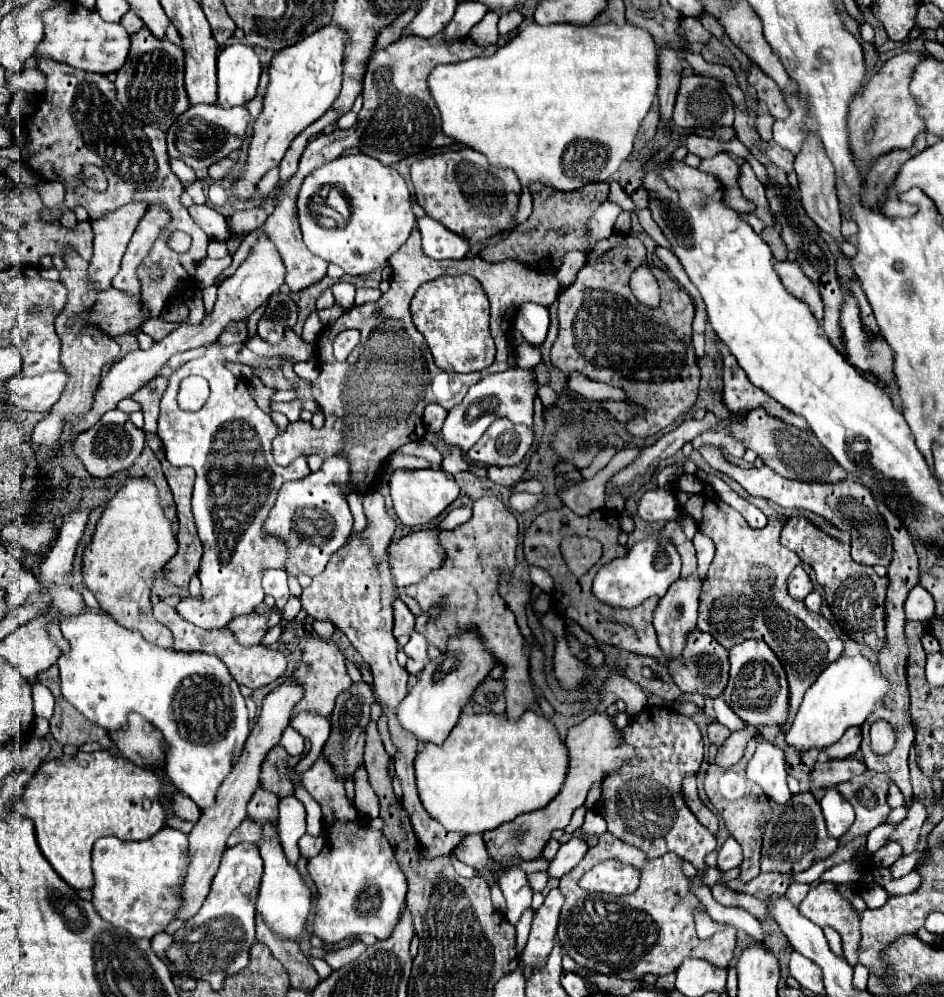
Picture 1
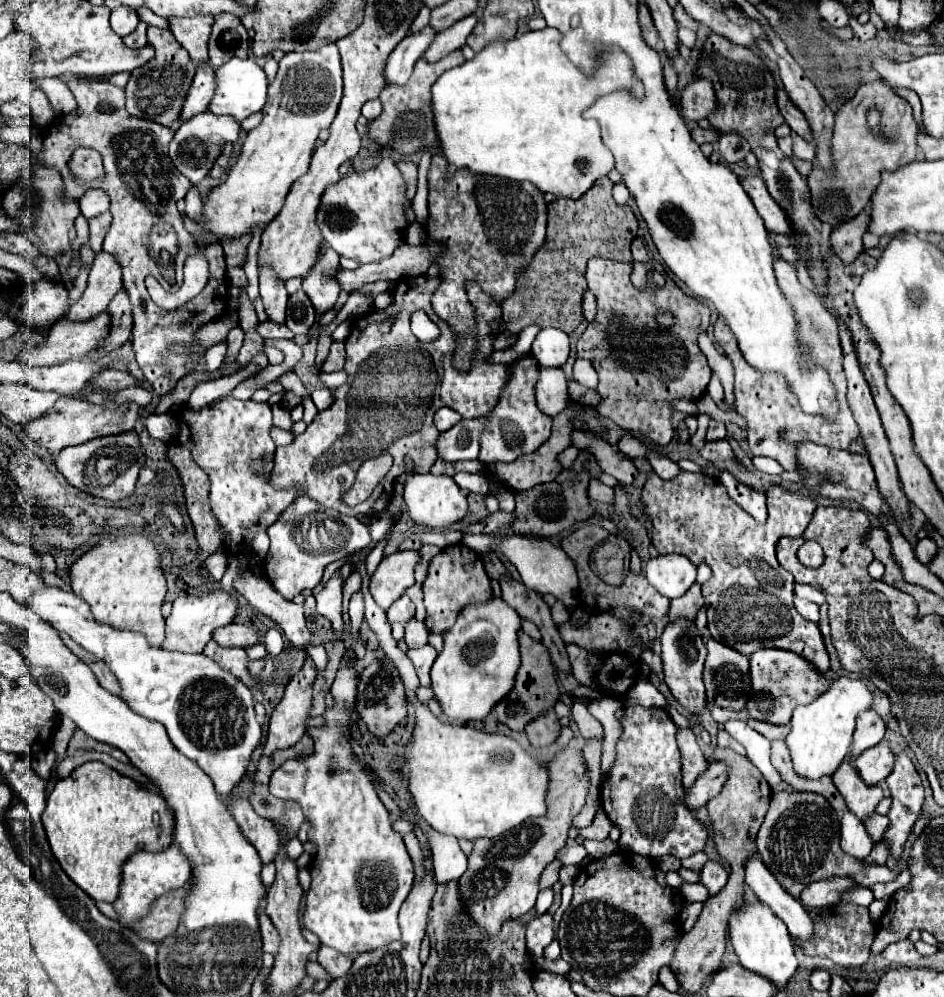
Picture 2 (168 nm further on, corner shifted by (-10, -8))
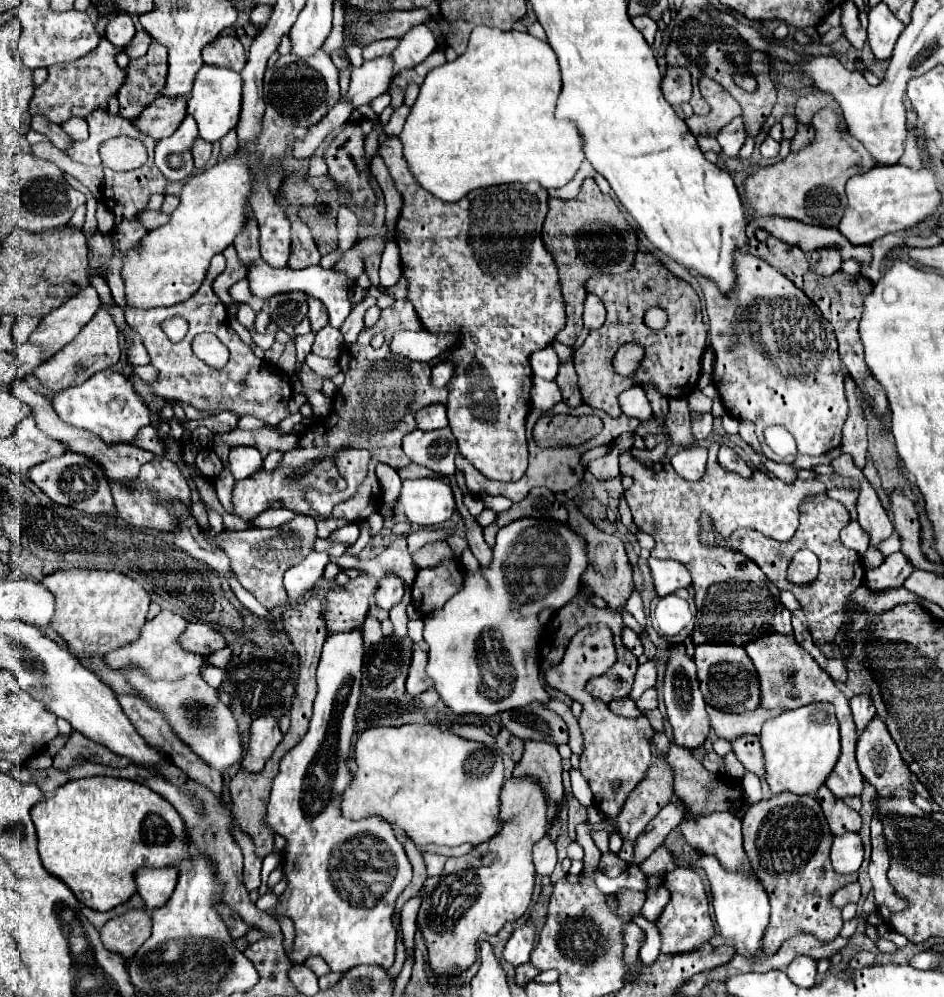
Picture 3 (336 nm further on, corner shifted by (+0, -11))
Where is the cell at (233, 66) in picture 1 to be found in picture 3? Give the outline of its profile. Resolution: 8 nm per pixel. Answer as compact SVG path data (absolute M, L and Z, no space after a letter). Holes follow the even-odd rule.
M203 65L195 75L193 91L187 101L187 113L197 121L199 137L207 143L219 141L237 125L239 111L241 111L241 75L225 67Z

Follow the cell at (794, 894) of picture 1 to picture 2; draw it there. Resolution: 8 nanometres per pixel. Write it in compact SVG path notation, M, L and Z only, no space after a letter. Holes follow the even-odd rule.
M879 842L879 844L875 844L875 846L873 846L873 852L871 852L863 862L865 862L865 864L877 862L879 866L885 866L887 858L889 858L889 848L887 848L887 844L885 844L885 842Z

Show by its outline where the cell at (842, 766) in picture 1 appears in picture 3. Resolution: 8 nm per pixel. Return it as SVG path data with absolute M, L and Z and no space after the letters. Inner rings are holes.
M875 715L869 725L865 727L865 731L861 733L859 741L857 741L857 763L859 769L865 777L865 781L869 781L879 793L883 793L885 789L889 793L899 793L899 791L911 791L913 793L913 785L911 785L911 771L907 767L907 763L903 761L895 741L891 739L885 721Z

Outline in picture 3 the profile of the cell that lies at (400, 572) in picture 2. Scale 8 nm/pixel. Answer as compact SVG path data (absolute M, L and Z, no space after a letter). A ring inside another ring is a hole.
M369 575L349 579L347 585L333 585L325 597L325 609L321 613L325 633L349 631L363 625L369 607L375 603L377 581Z

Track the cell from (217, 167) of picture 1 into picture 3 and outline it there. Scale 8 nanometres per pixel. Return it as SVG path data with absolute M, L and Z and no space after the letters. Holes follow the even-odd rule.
M195 139L193 147L191 147L191 153L193 153L193 159L195 159L195 167L201 169L201 167L205 167L205 163L207 163L209 157L211 157L211 145L209 145L207 141Z

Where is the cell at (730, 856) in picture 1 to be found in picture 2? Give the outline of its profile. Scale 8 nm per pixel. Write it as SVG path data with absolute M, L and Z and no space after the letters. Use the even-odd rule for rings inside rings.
M709 860L709 862L703 866L701 882L707 886L707 890L709 890L711 896L713 896L715 892L719 892L719 890L727 884L727 878L729 878L729 872L725 870L725 866L723 866L721 862Z

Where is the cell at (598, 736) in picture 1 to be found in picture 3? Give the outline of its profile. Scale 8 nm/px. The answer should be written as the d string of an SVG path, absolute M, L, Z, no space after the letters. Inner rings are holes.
M509 779L505 781L501 789L501 811L499 831L479 847L475 847L471 853L463 857L449 857L443 865L443 875L427 877L423 883L423 901L417 913L417 929L421 931L427 955L429 955L429 967L435 977L459 977L463 971L467 971L475 959L475 943L479 939L481 931L487 931L491 935L499 933L505 923L513 923L519 919L525 909L531 903L533 895L533 883L535 883L535 867L531 861L531 847L545 835L545 813L547 813L547 801L543 795L543 789L533 779Z

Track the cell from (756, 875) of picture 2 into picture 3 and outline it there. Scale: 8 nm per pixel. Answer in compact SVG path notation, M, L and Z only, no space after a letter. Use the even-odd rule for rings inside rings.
M673 795L671 801L677 801L681 805L681 809L683 809L683 819L679 823L679 829L681 829L683 837L685 837L685 841L693 849L701 851L703 855L717 855L717 857L721 857L721 863L725 863L727 869L739 869L739 867L743 867L743 871L751 871L749 859L747 859L745 851L743 851L741 821L735 815L731 815L729 811L715 811L715 813L709 813L709 815L693 815L687 809L687 805L685 805L685 801L681 797Z

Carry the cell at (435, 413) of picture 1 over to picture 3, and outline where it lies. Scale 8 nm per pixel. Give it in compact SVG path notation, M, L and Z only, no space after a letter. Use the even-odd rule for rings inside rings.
M433 403L433 405L421 407L415 413L415 423L417 423L417 429L421 429L421 431L433 431L433 429L447 427L445 405L443 403Z

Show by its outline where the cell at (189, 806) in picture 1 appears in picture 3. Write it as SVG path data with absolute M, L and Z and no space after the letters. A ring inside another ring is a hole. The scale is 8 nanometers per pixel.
M101 775L69 781L57 789L55 797L47 797L39 805L35 805L31 809L31 817L37 829L39 857L43 867L59 877L83 905L95 911L109 911L135 895L135 873L143 865L175 867L177 863L191 857L189 839L185 837L185 823L181 821L181 815L173 809L173 805L169 805L169 801L165 801L161 795L153 793L145 785L127 779Z

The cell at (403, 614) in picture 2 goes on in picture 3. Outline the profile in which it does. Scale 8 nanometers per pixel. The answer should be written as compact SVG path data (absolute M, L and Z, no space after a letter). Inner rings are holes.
M397 575L381 577L379 585L377 585L377 593L375 593L377 605L383 607L385 611L389 611L395 603L401 601L403 589L405 589L405 583L403 583L401 577L397 577Z

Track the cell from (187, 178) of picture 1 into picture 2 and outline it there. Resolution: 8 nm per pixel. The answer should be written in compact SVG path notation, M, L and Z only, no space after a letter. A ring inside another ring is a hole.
M191 186L191 190L187 192L185 196L185 202L187 202L187 216L193 220L193 222L199 222L201 220L201 212L203 212L203 200L201 200L201 192L197 186Z

